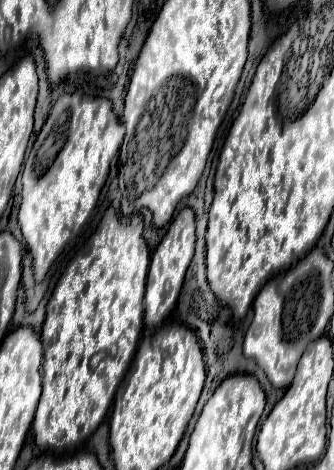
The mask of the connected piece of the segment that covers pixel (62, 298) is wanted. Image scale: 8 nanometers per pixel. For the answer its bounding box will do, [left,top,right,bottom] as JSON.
[33,216,151,448]

